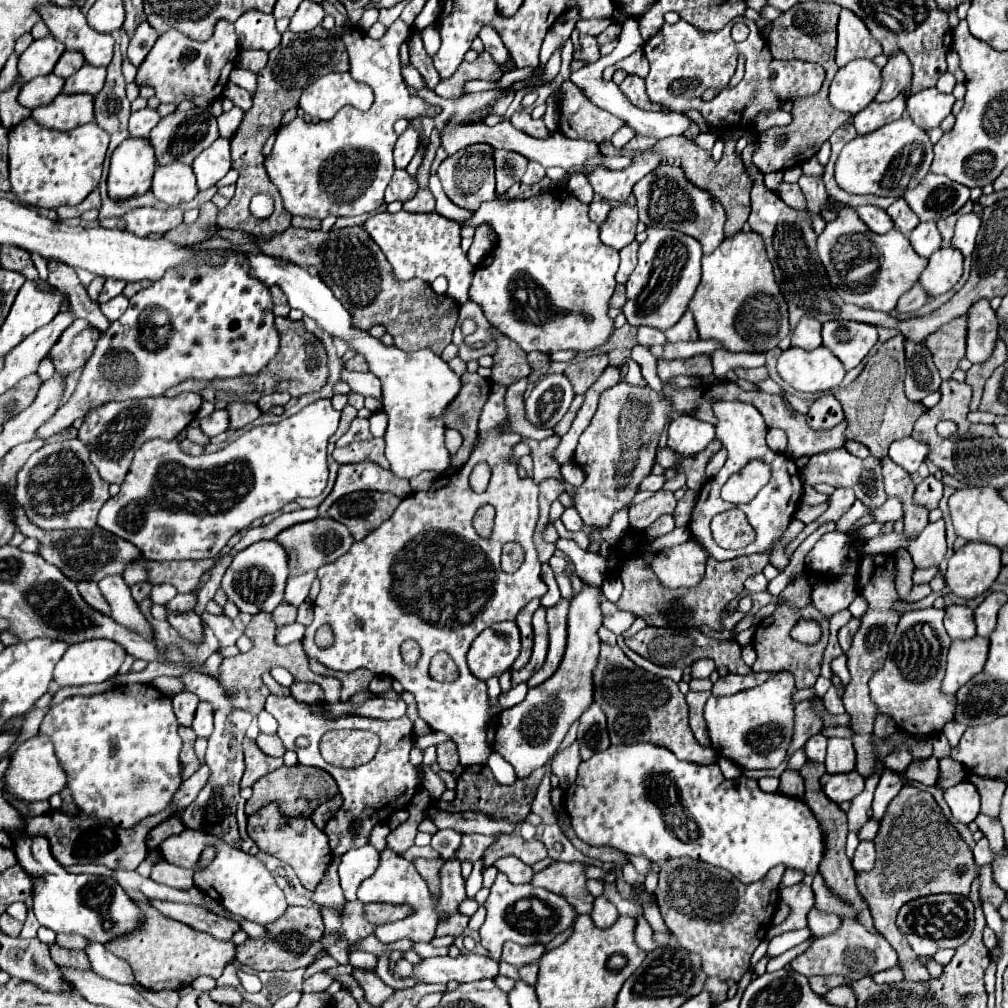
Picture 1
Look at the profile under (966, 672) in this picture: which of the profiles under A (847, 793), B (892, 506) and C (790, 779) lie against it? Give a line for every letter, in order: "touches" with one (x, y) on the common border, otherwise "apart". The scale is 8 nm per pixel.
A: apart
B: apart
C: apart

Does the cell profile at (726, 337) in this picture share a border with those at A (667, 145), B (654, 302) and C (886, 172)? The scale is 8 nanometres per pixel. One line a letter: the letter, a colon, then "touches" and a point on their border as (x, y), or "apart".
A: touches (733, 234)
B: touches (699, 281)
C: apart

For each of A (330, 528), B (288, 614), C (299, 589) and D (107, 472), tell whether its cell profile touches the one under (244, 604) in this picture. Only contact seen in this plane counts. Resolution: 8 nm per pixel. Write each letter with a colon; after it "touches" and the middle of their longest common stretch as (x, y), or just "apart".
A: touches (287, 554)
B: touches (276, 606)
C: touches (284, 588)
D: apart

